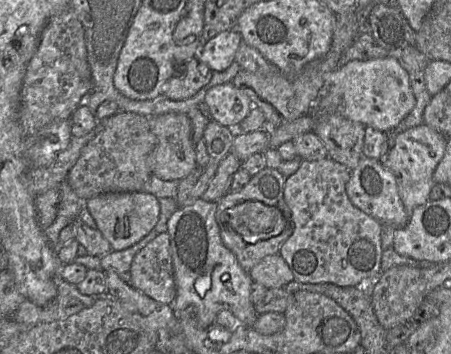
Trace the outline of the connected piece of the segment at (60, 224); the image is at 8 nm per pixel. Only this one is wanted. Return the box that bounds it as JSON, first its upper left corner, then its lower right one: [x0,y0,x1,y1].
[44,180,86,251]

